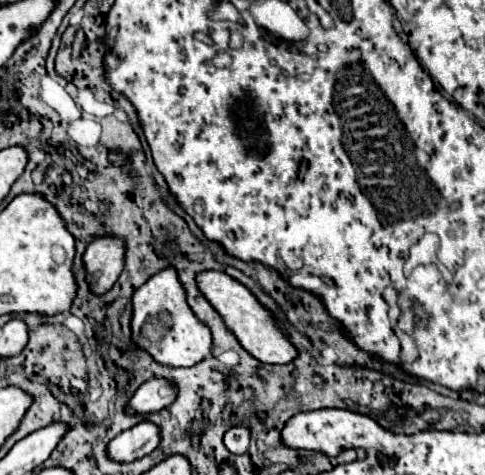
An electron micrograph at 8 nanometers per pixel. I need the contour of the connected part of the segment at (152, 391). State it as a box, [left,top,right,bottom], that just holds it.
[128,378,176,414]

